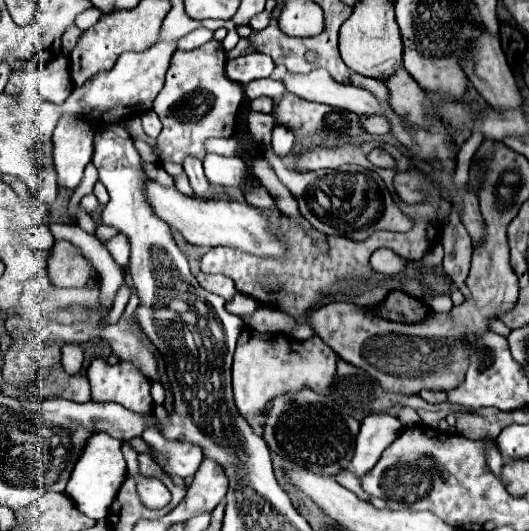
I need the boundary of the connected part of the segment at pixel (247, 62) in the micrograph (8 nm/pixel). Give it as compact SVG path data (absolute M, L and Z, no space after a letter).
M248 53L248 55L226 61L226 75L230 79L236 79L236 83L240 83L240 85L246 85L254 79L270 77L272 69L274 69L272 59L268 59L268 55L260 55L260 53Z

